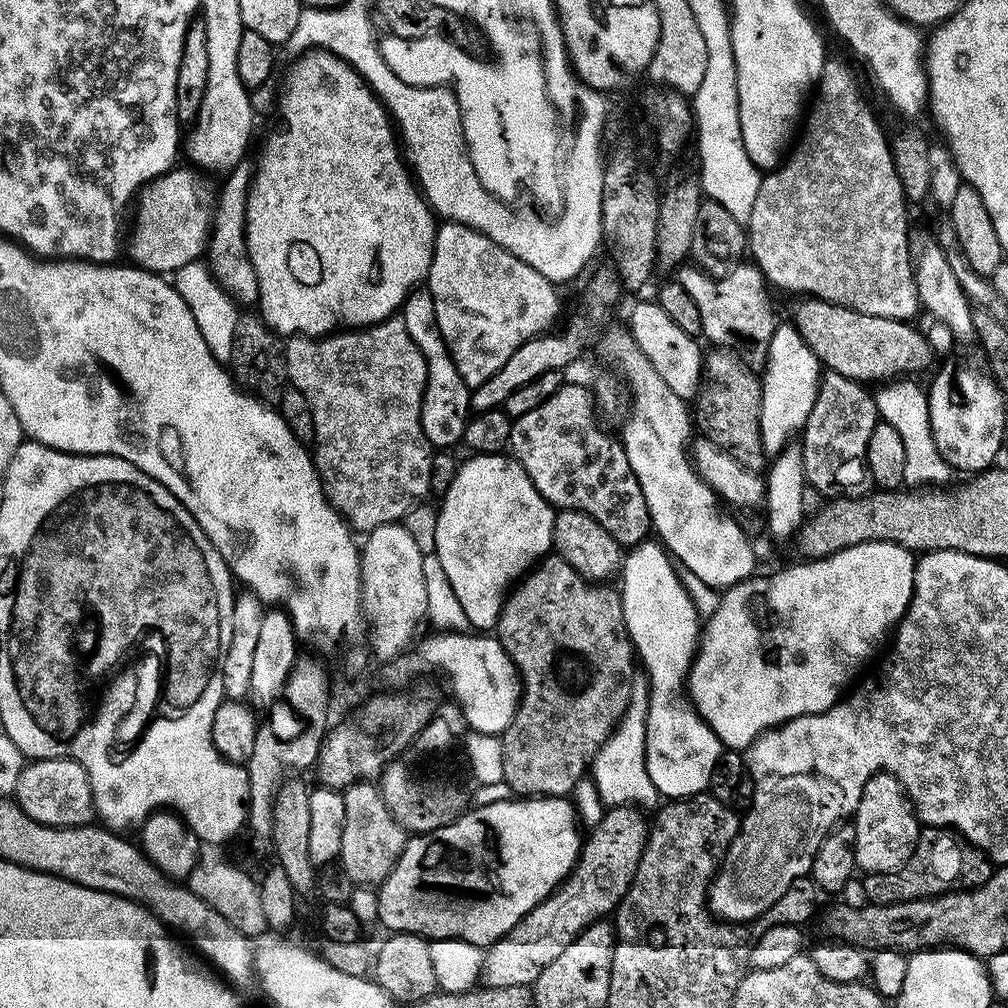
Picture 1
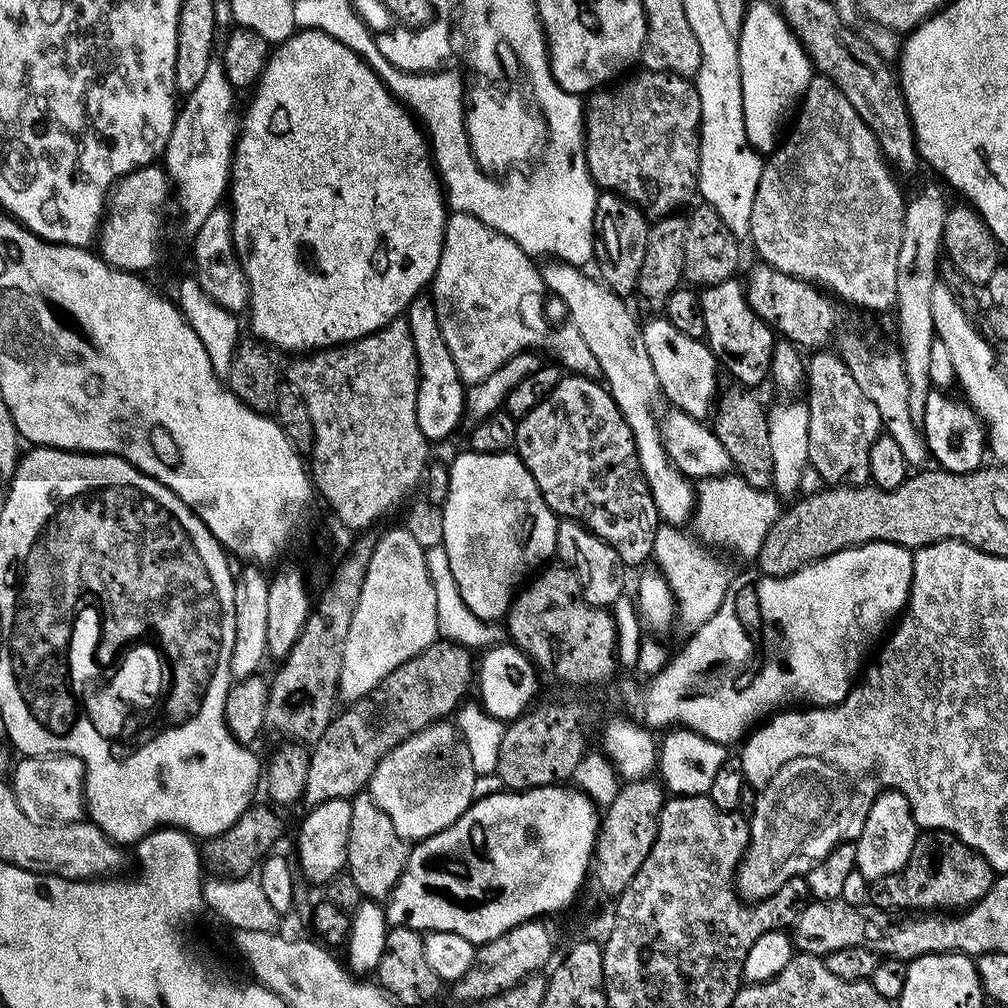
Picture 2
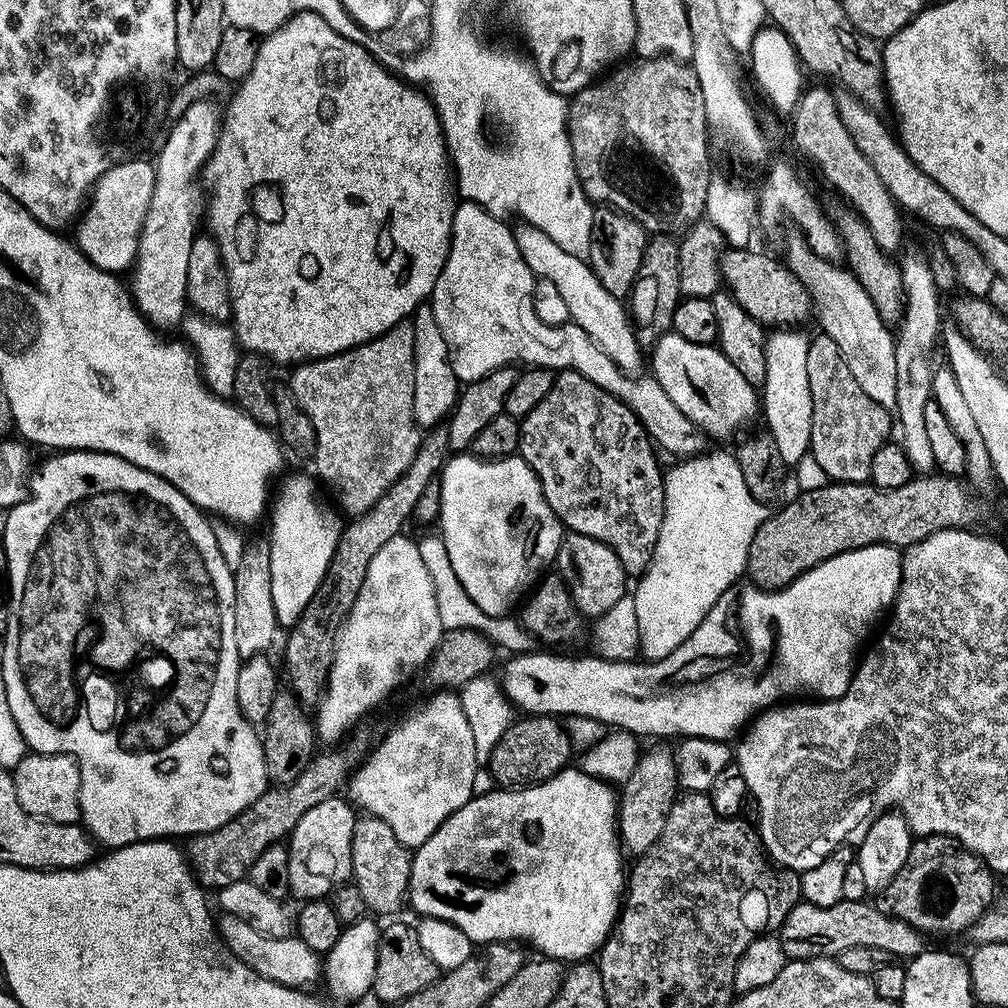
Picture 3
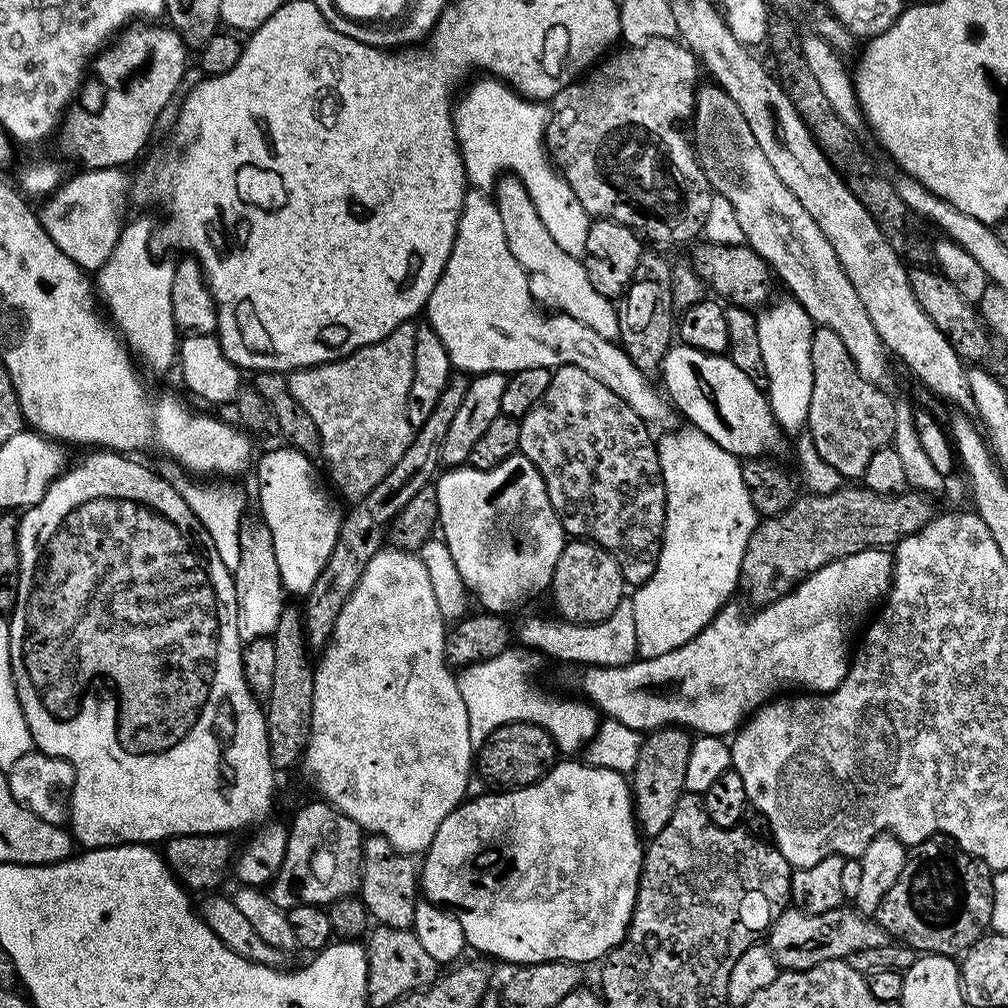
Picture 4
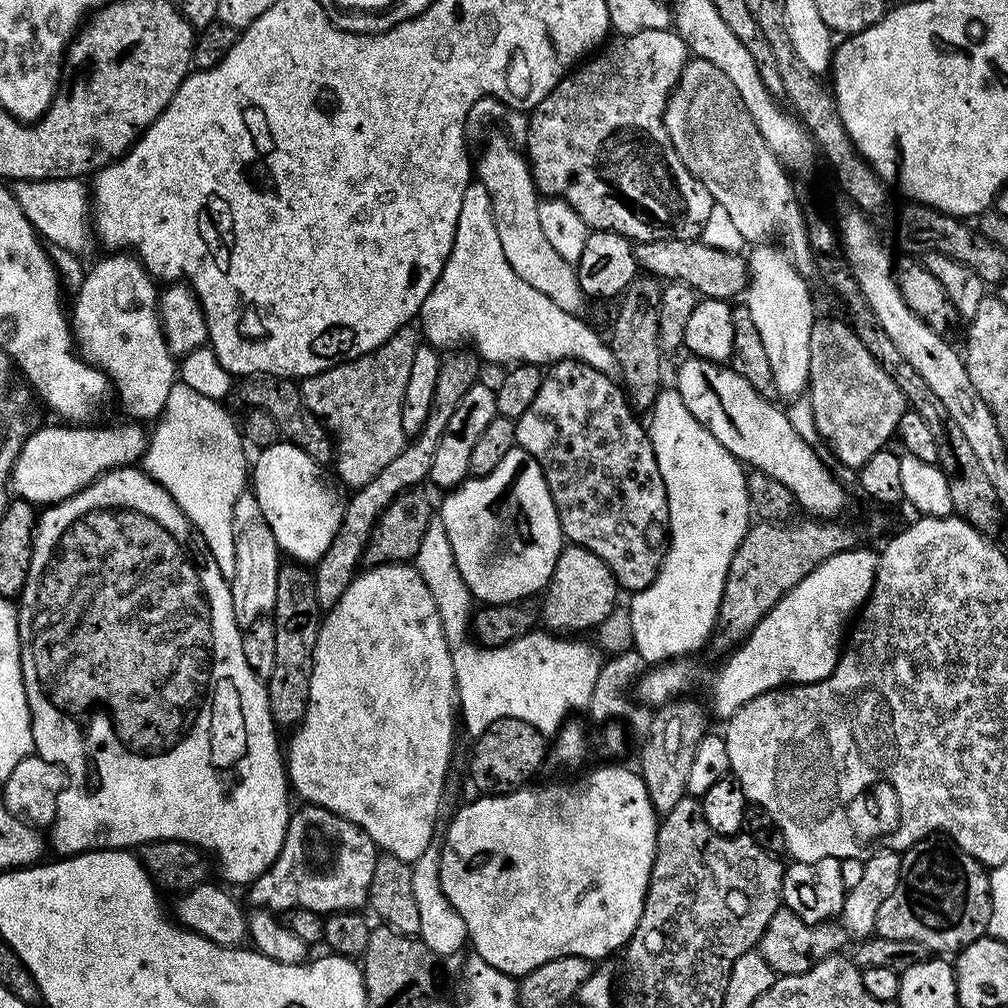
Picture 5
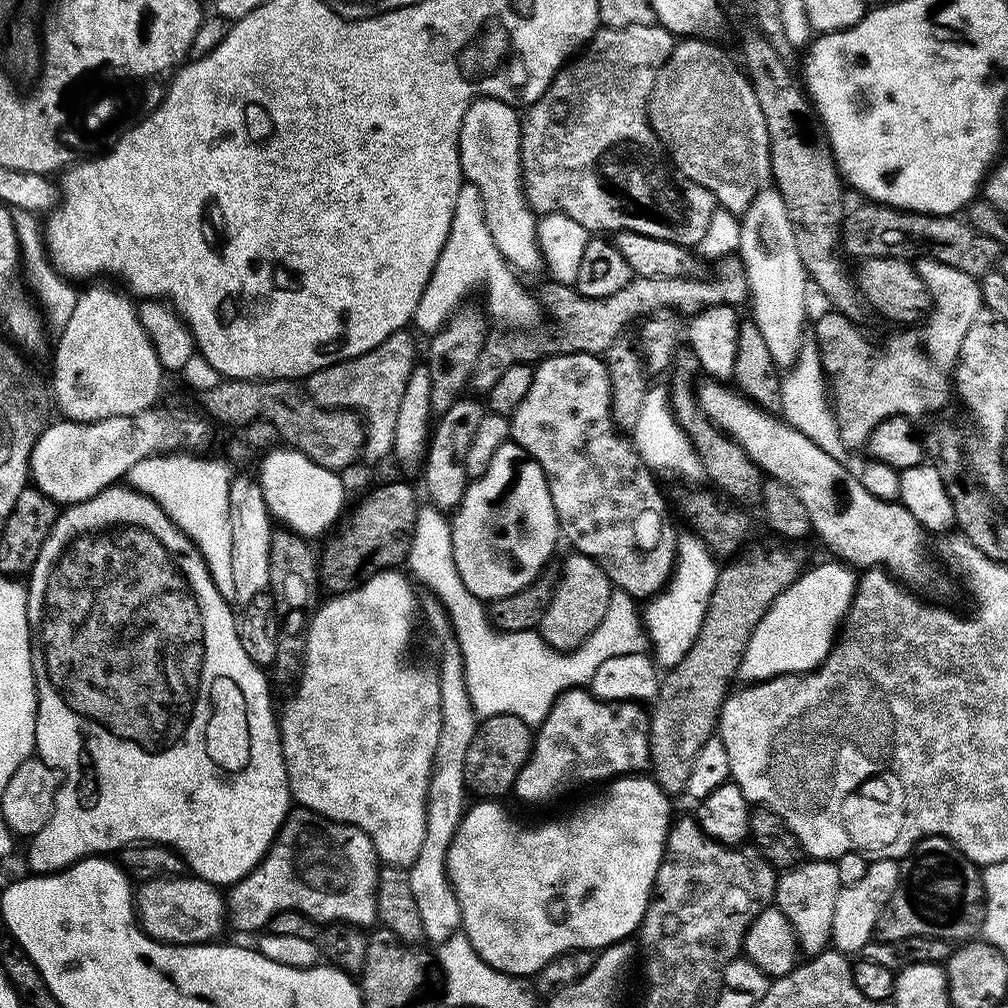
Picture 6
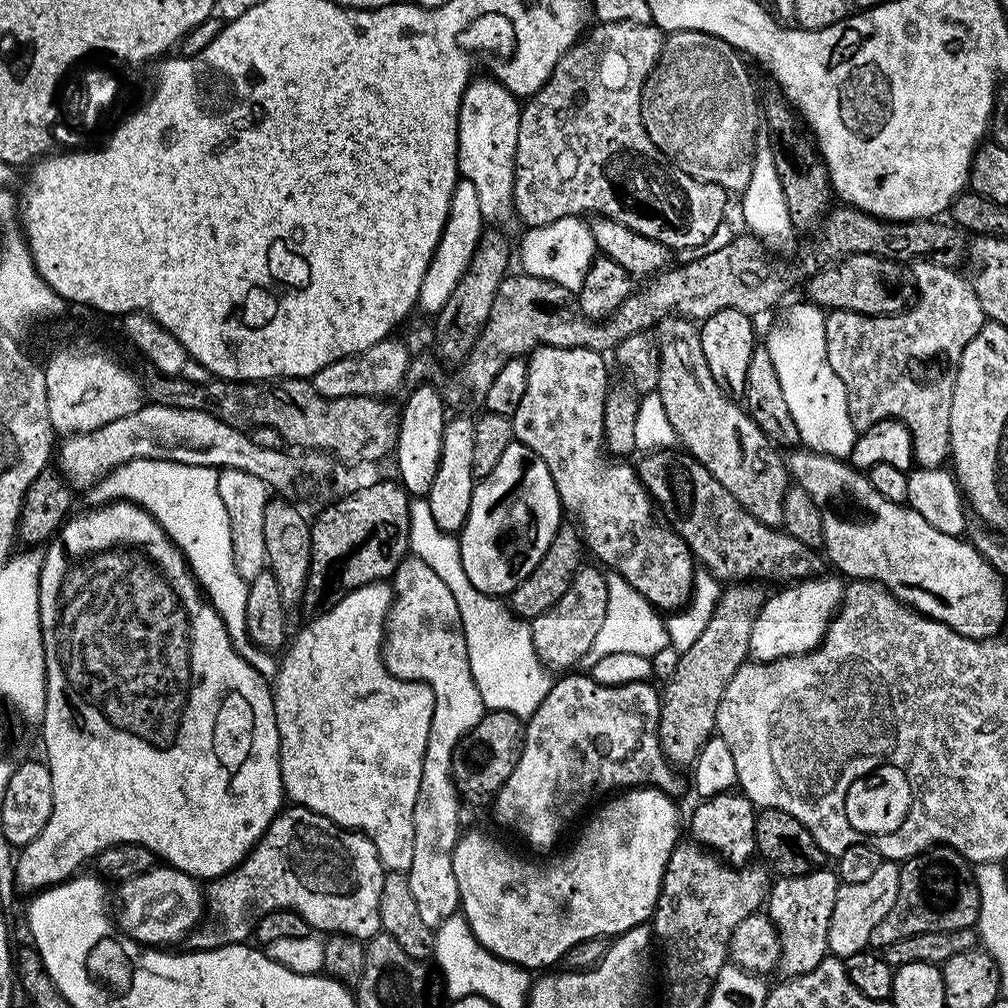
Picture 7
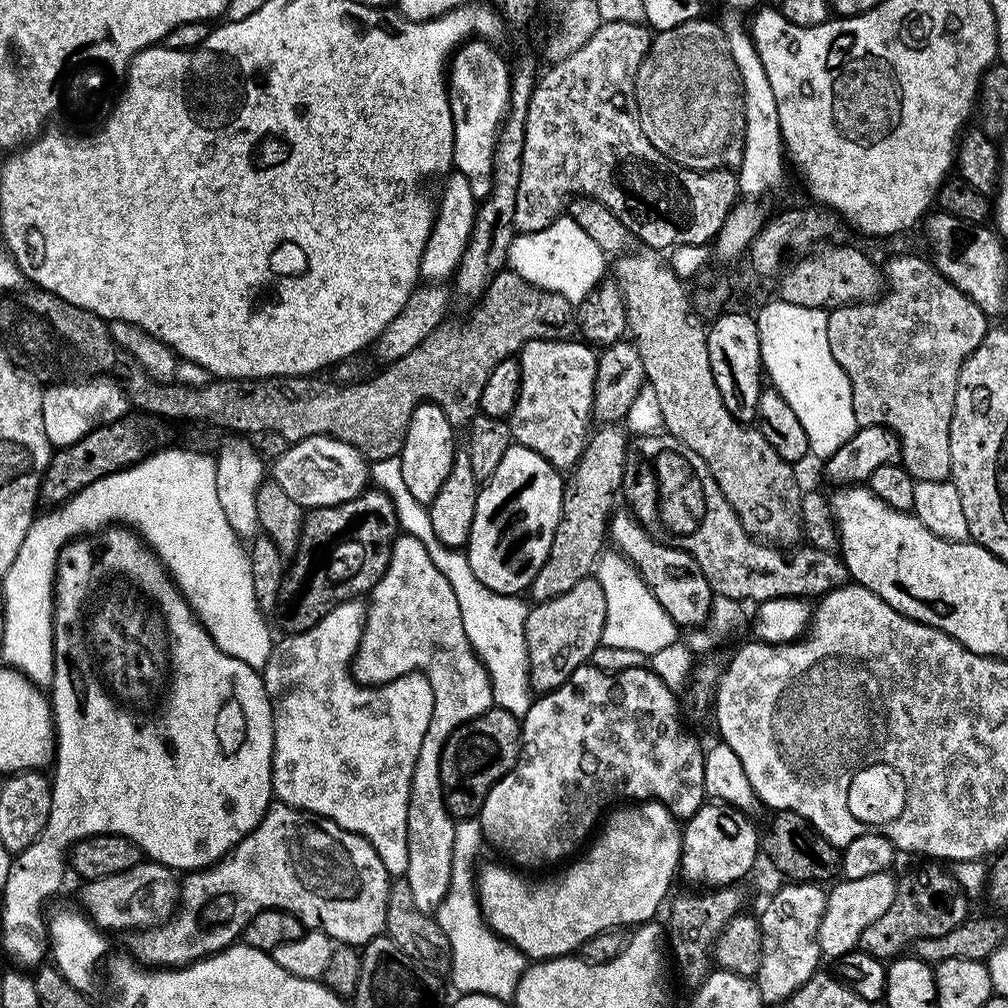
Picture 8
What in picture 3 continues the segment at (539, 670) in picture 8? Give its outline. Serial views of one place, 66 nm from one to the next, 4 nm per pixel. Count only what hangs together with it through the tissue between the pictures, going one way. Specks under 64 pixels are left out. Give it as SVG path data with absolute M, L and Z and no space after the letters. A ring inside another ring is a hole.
M565 531L560 542L560 555L558 557L559 575L564 577L564 583L567 584L572 601L581 617L595 618L606 614L606 610L612 609L618 603L618 598L626 594L624 580L626 573L624 563L602 542L590 538L586 534Z

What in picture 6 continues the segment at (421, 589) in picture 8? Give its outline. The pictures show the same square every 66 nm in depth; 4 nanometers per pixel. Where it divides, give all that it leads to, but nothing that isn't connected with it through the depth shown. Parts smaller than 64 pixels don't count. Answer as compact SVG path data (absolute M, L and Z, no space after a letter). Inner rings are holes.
M432 598L428 605L423 605L422 616L428 619L430 627L436 631L440 644L440 693L442 694L442 734L438 736L438 750L434 754L432 777L428 787L426 802L426 838L422 838L422 850L418 850L418 858L414 858L411 868L407 869L410 890L414 890L414 902L418 902L418 915L422 917L422 930L425 937L433 940L436 946L461 931L460 907L454 894L452 884L448 881L446 858L450 850L450 842L460 825L460 819L466 811L464 796L464 767L466 766L466 750L474 738L478 727L478 717L472 708L472 699L466 686L466 674L462 654L455 636L450 631L448 614L439 599Z

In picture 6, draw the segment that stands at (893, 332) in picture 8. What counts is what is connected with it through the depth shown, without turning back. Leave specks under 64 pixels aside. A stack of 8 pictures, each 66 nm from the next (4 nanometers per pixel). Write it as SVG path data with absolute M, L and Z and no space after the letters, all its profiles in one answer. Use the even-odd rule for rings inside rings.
M929 256L915 261L915 265L932 296L932 310L922 324L925 353L908 330L894 333L884 348L879 348L836 311L828 310L816 320L814 343L820 351L838 430L849 450L863 449L872 431L886 418L917 418L938 411L947 402L948 392L950 396L950 373L960 358L962 338L966 338L966 330L981 319L984 293L977 277L962 274L962 270L946 266L946 262L934 262Z

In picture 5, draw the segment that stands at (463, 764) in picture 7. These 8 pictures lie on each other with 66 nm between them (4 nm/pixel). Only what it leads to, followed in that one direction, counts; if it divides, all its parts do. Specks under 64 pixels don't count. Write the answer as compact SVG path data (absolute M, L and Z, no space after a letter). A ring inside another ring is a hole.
M506 718L494 722L480 736L475 737L472 748L472 757L468 760L467 775L472 777L480 794L490 796L504 796L507 792L515 792L517 788L523 788L528 780L540 768L540 763L546 760L546 738L534 726L522 722L518 718Z

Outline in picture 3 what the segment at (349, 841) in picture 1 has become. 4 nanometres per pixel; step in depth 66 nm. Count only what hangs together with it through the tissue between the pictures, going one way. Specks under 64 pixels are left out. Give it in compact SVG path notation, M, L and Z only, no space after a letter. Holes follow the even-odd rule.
M361 815L354 826L352 880L358 886L362 899L366 901L369 913L392 918L400 907L405 907L411 869L412 852L405 844L398 842L394 830L390 830L390 826L382 822L382 818Z

